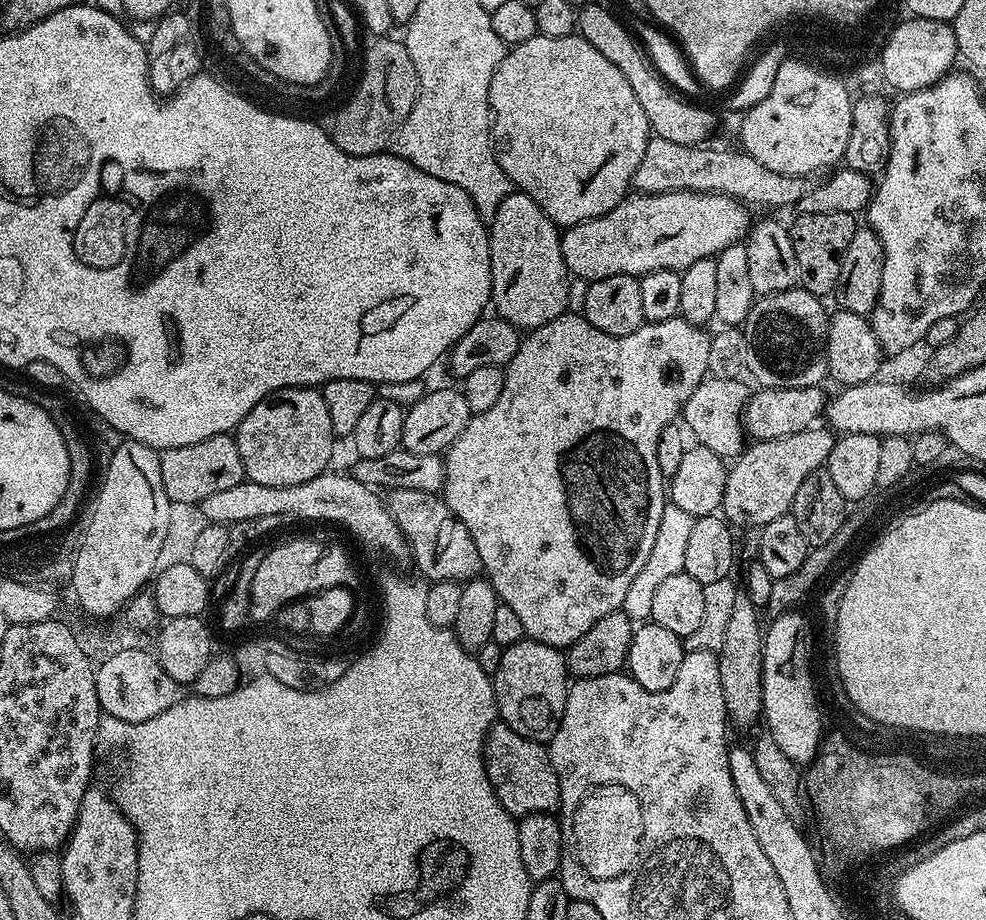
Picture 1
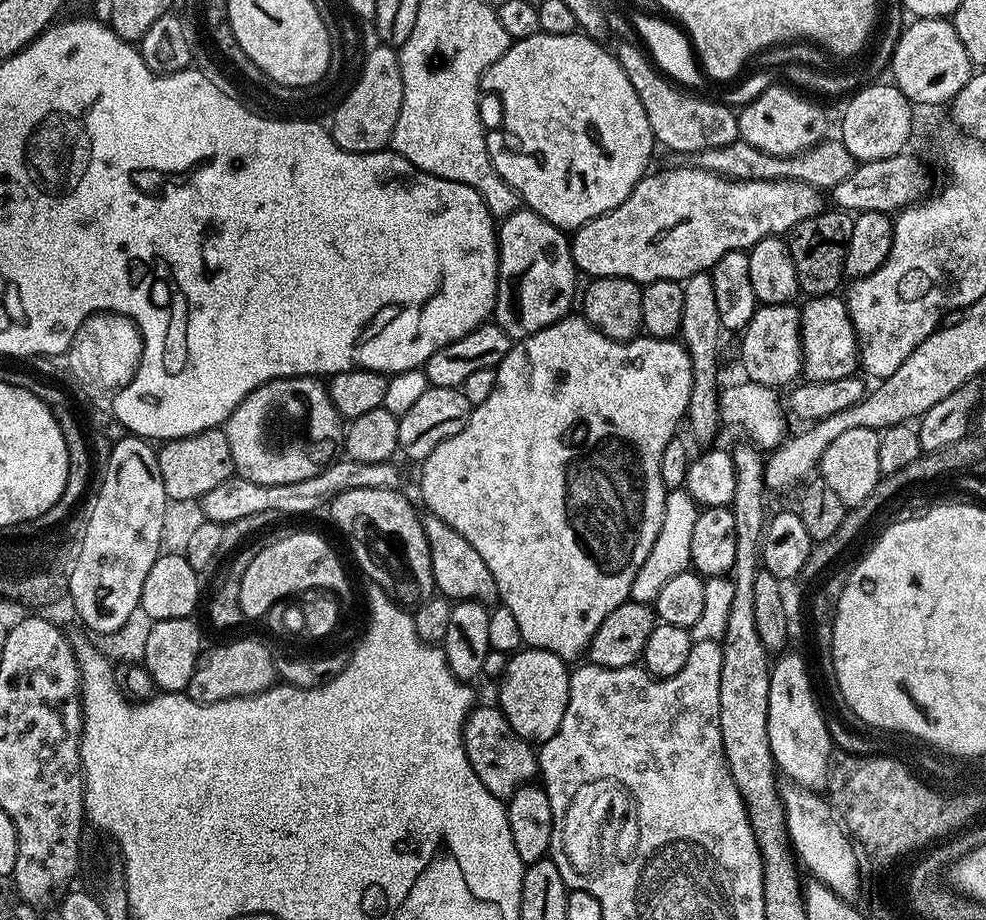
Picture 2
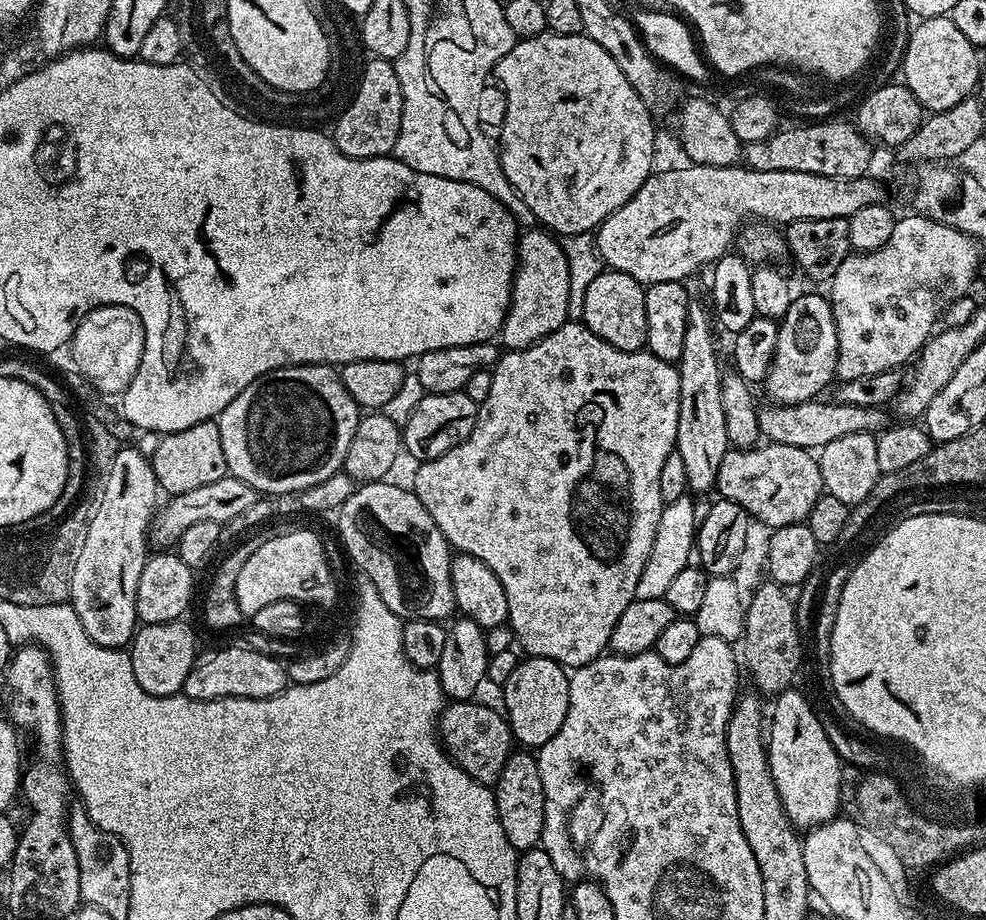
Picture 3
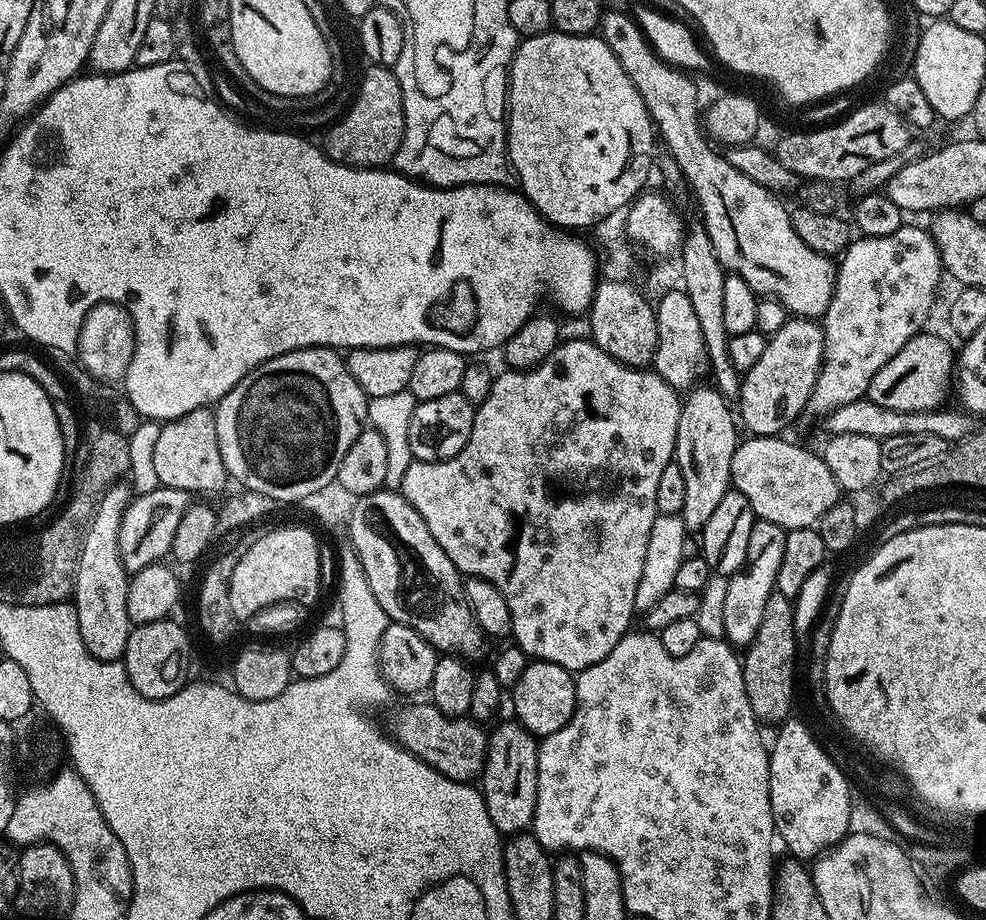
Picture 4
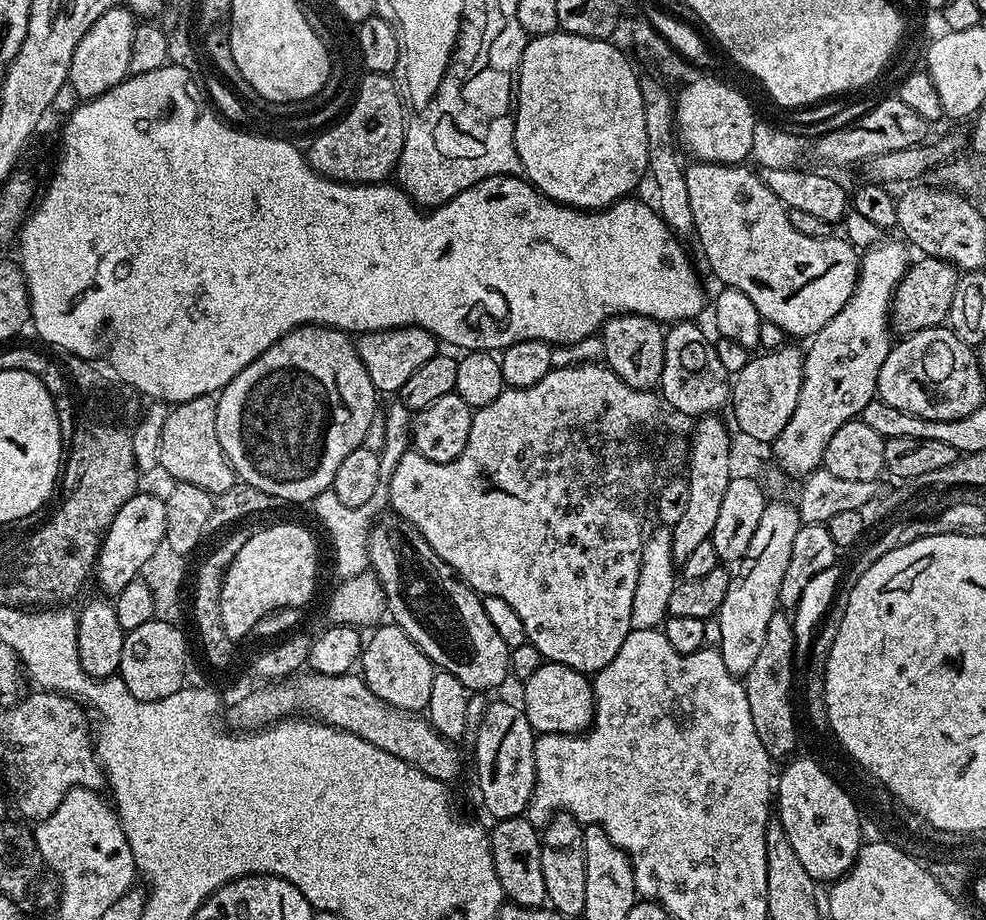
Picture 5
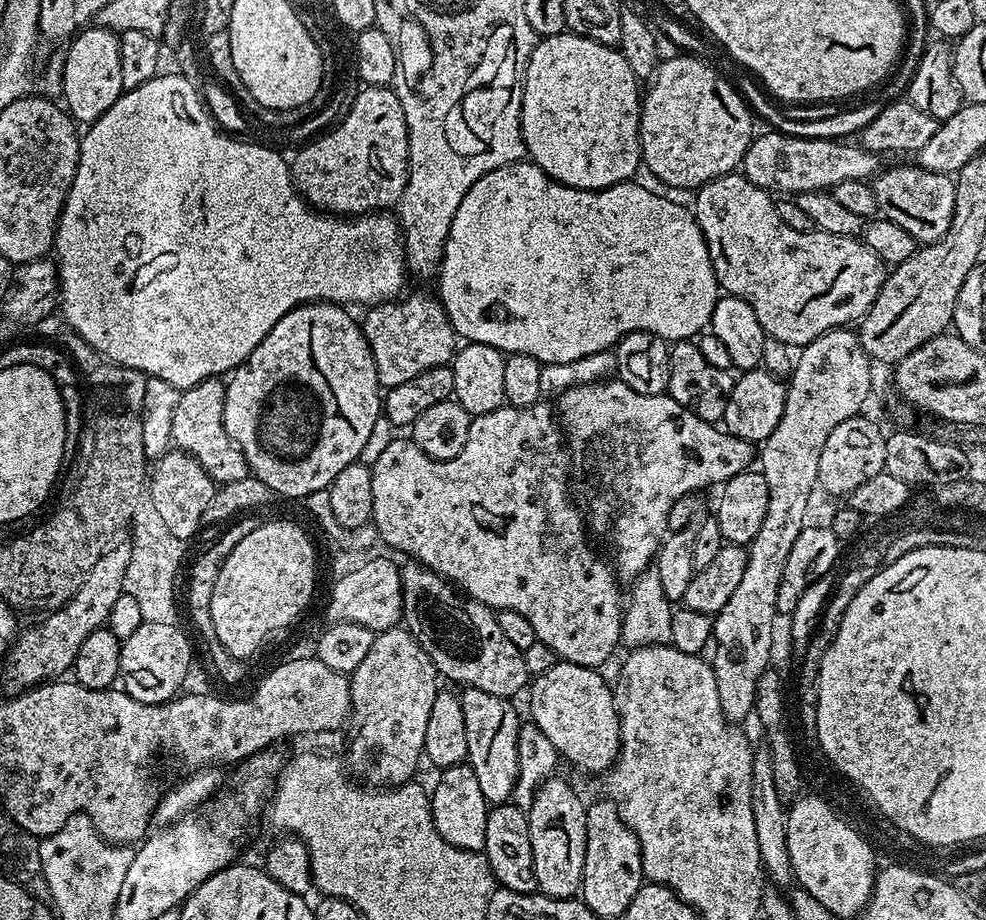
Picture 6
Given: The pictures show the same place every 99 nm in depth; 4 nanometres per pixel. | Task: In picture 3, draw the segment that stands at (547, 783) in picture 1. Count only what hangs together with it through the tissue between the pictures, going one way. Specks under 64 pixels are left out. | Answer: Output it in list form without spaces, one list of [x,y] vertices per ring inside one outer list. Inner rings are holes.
[[[449,703],[440,714],[438,736],[444,751],[462,770],[466,770],[466,774],[470,774],[470,778],[492,786],[514,751],[514,737],[512,728],[508,725],[508,717],[503,711],[495,712],[488,704],[476,703]]]

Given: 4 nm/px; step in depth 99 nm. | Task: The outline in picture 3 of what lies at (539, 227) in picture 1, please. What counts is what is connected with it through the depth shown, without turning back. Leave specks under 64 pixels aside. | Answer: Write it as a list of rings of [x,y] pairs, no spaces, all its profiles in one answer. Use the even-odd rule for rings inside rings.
[[[551,231],[528,232],[518,240],[518,263],[514,269],[512,281],[512,301],[508,303],[508,313],[504,325],[500,327],[499,339],[504,339],[503,347],[508,350],[529,348],[542,338],[554,334],[563,324],[569,323],[568,307],[572,304],[572,268],[568,265],[568,256]]]

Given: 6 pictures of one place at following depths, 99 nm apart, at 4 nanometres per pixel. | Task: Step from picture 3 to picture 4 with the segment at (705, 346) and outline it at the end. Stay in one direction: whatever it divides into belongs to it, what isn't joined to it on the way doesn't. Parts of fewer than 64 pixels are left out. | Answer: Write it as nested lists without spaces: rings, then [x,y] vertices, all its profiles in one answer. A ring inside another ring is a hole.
[[[697,386],[683,397],[674,457],[674,463],[678,470],[682,470],[682,479],[686,482],[686,503],[682,505],[679,517],[692,534],[699,533],[706,522],[710,522],[710,514],[714,514],[718,502],[722,502],[722,494],[729,492],[732,483],[730,462],[738,443],[738,420],[733,405],[715,386],[704,387]]]

